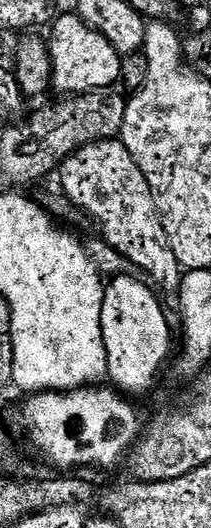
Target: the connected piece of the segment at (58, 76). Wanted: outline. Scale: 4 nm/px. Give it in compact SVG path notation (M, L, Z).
M54 17L50 25L51 40L51 84L59 94L78 94L110 89L119 80L123 72L124 57L97 30L86 24L84 17Z

